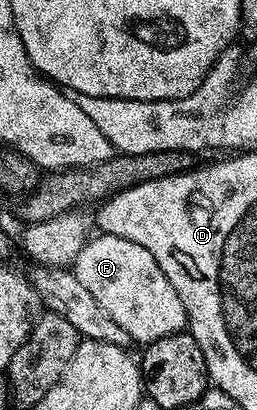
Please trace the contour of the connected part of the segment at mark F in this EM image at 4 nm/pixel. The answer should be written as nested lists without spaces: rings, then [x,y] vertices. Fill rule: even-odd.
[[[99,233],[80,250],[72,271],[100,308],[128,332],[134,344],[149,344],[187,329],[184,304],[148,248],[140,248],[140,244],[132,244],[132,240],[120,236]]]

